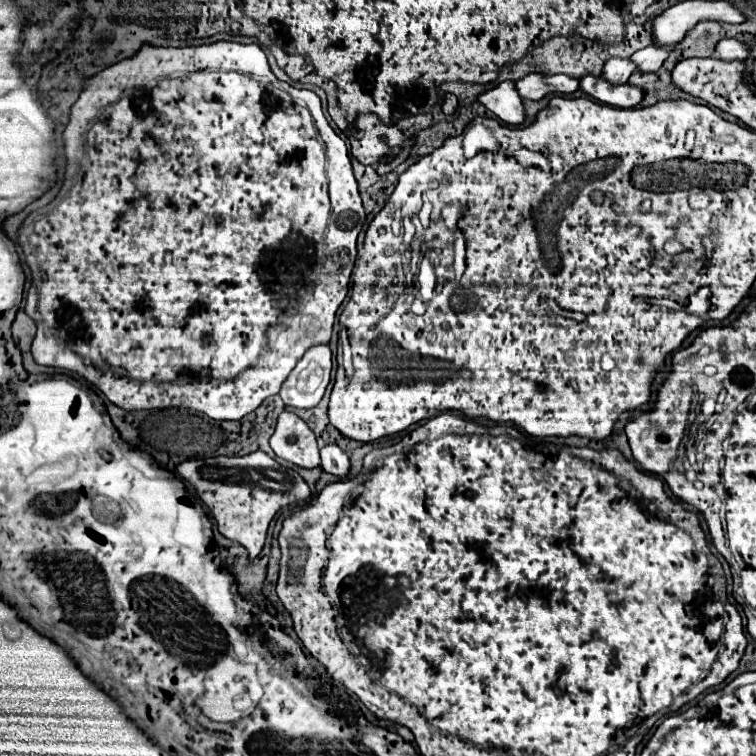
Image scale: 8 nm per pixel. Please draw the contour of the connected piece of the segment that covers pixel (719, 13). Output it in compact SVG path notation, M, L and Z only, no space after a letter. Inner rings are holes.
M681 1L653 19L651 39L653 45L675 45L687 31L691 31L699 21L713 19L723 23L745 21L743 13L735 9L729 1Z

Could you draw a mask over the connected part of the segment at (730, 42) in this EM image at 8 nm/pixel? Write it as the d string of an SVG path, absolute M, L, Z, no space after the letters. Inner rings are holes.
M721 39L717 45L715 45L715 51L713 51L715 57L723 59L723 61L743 61L747 57L747 45L735 41L735 39Z

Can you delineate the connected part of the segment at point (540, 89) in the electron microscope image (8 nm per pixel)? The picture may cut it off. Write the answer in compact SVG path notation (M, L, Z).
M527 73L519 81L515 81L515 89L523 99L541 99L547 93L573 93L579 87L579 79L569 75L541 75L541 73Z

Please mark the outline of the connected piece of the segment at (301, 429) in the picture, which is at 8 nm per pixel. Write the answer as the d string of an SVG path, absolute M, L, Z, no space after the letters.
M283 411L271 435L271 449L277 457L297 467L319 467L319 447L315 433L291 411Z

